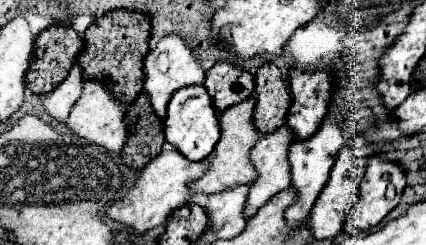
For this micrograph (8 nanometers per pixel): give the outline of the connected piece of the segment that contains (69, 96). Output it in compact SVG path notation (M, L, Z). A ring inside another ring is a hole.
M74 65L72 71L68 73L68 77L54 91L50 91L46 97L42 97L42 105L44 105L46 113L54 121L64 123L68 119L68 113L70 113L72 105L82 95L82 87L84 87L82 69Z

